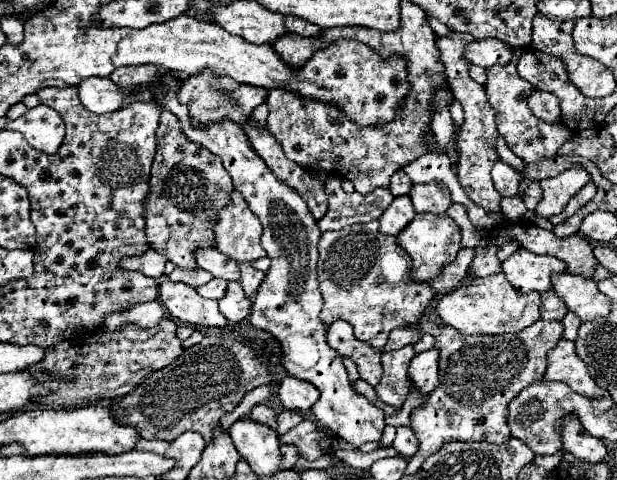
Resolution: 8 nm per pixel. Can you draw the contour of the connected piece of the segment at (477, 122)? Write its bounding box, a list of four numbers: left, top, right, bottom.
[436,32,502,212]

